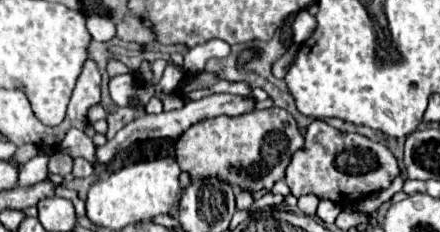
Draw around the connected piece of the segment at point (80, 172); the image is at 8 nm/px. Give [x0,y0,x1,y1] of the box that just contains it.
[72,158,92,178]

